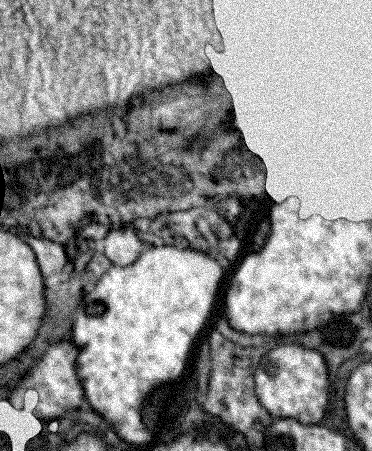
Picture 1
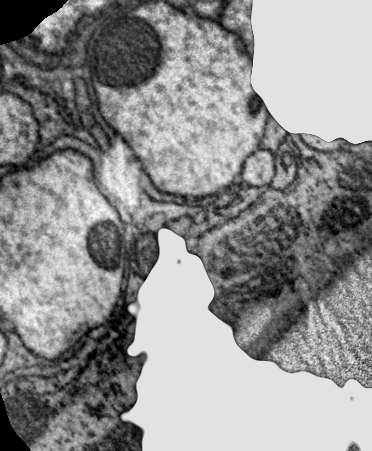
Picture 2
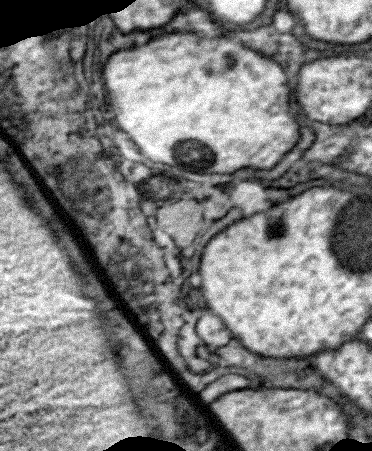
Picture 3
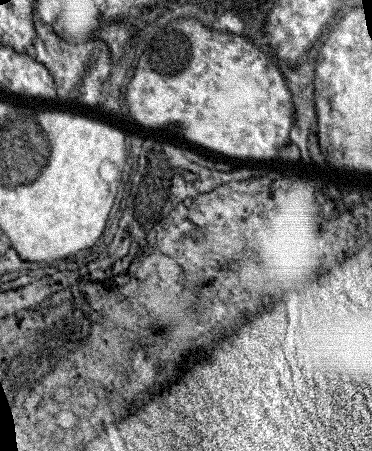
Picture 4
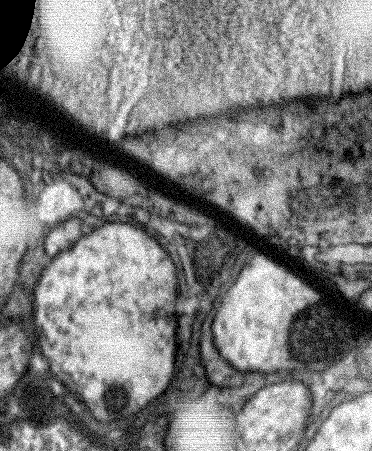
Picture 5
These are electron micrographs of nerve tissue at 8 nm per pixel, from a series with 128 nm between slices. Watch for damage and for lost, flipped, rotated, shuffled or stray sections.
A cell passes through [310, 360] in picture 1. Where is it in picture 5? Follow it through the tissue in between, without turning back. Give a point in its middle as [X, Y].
[271, 421]

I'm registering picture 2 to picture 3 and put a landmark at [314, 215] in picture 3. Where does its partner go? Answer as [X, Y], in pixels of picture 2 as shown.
[124, 103]

